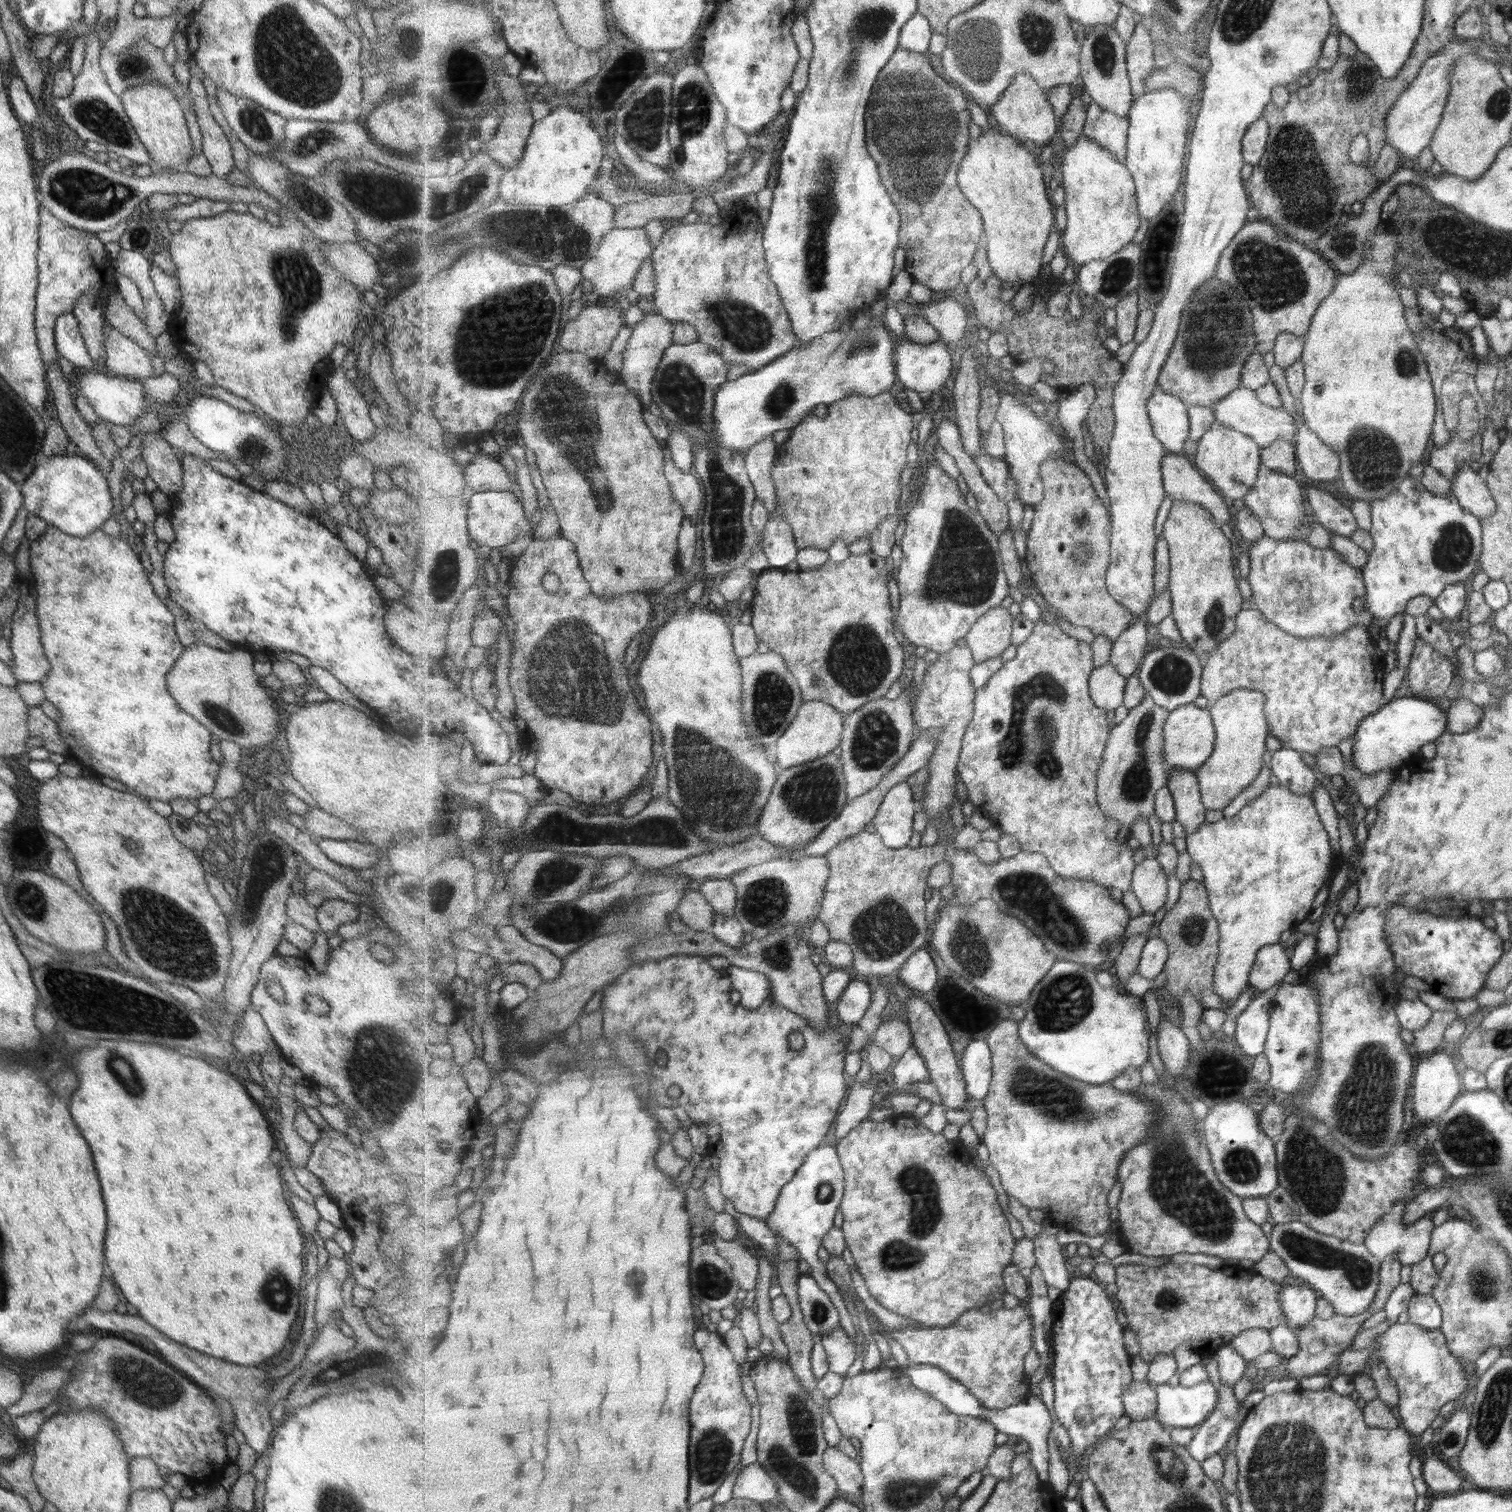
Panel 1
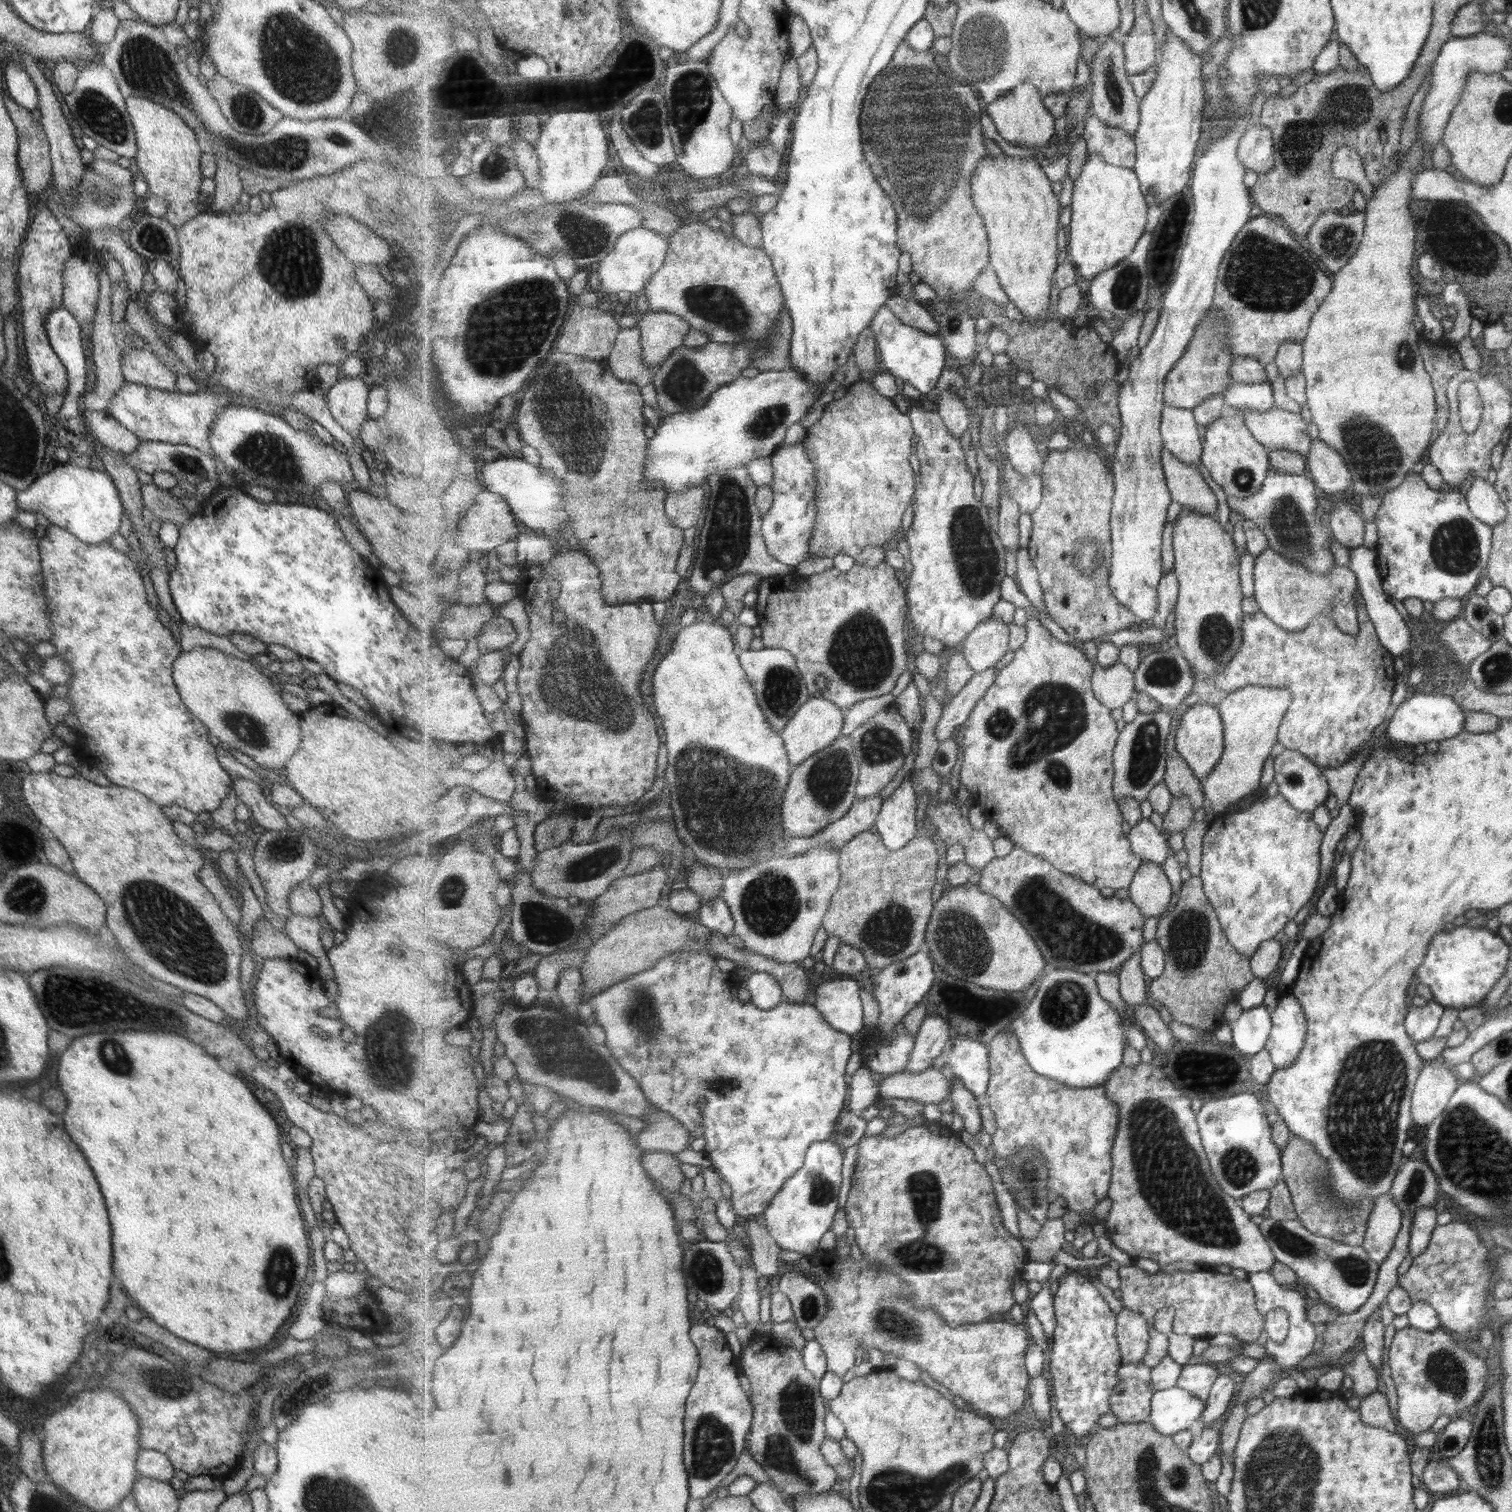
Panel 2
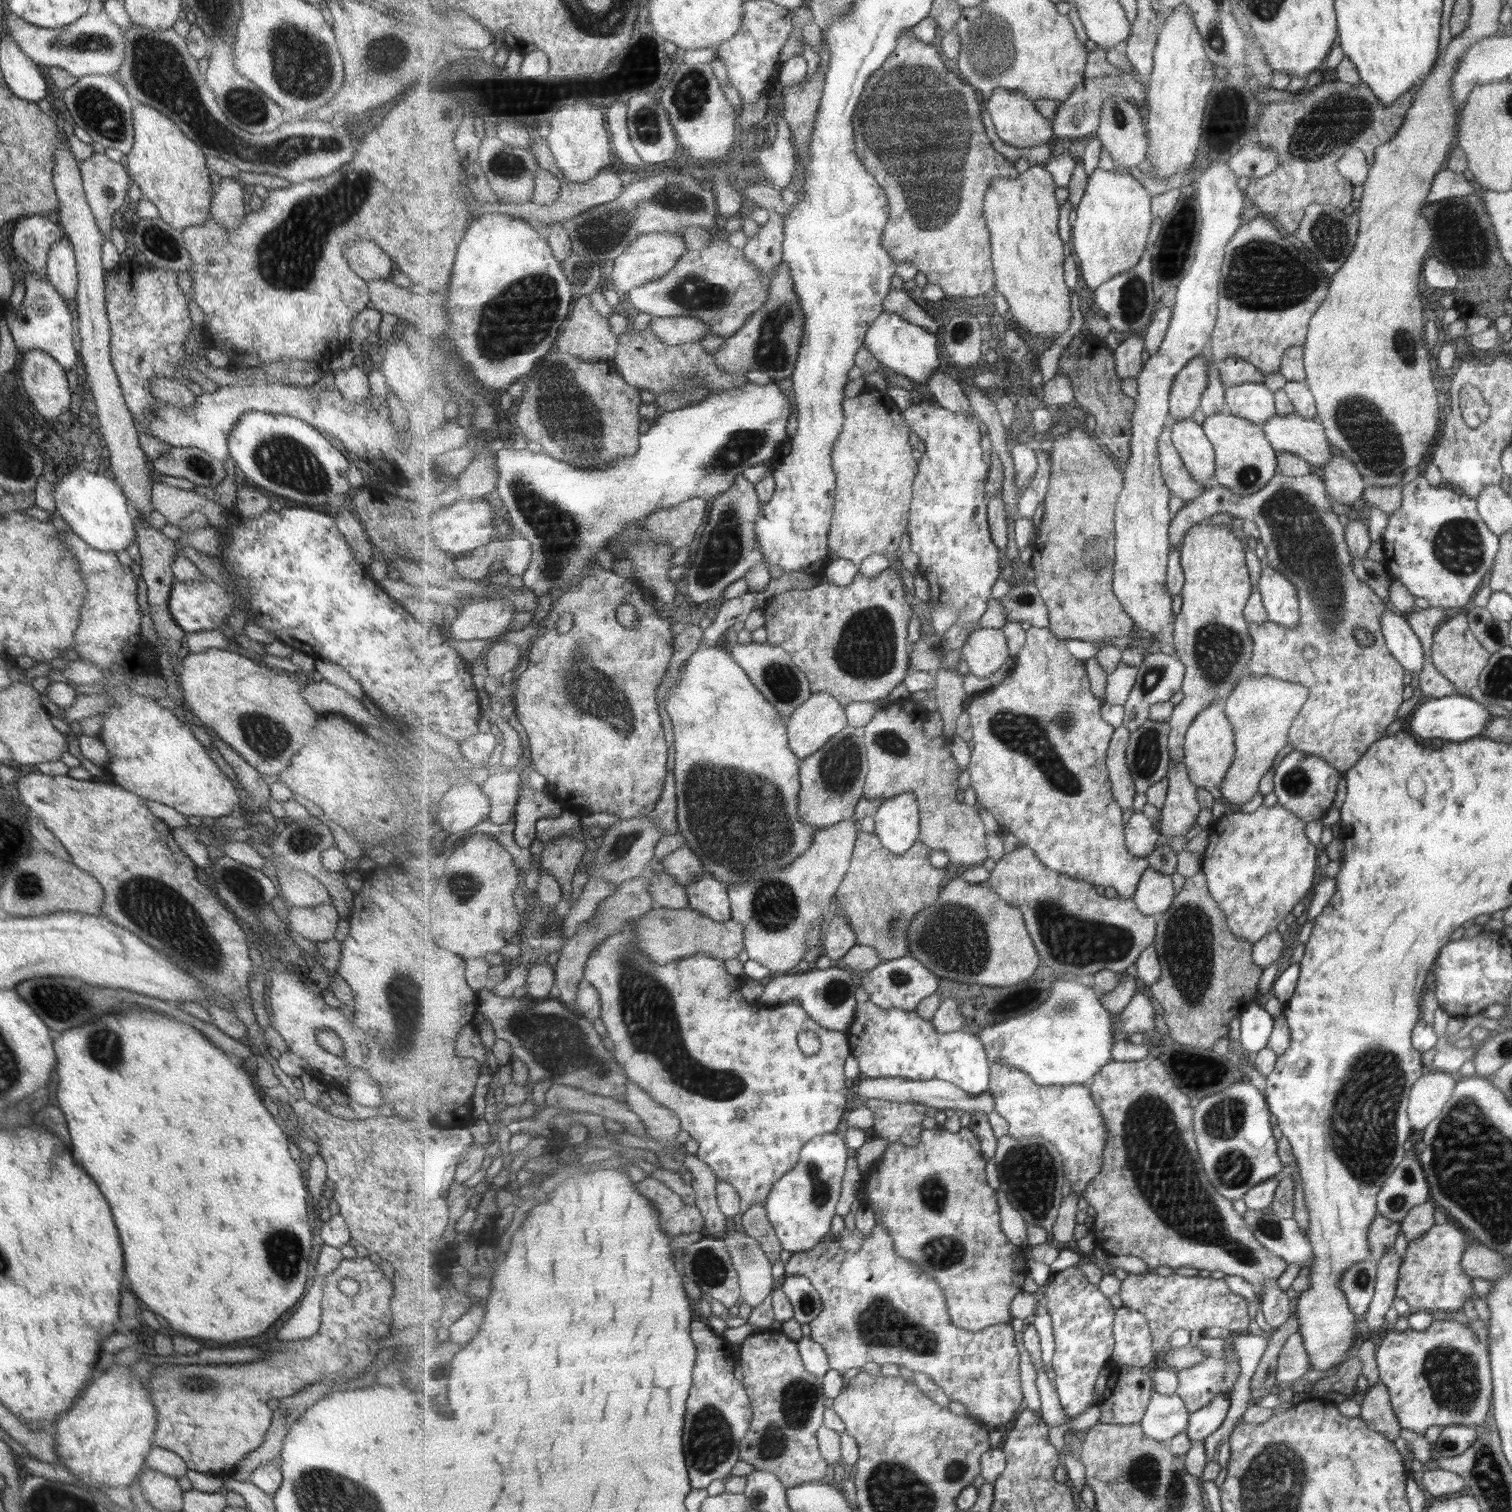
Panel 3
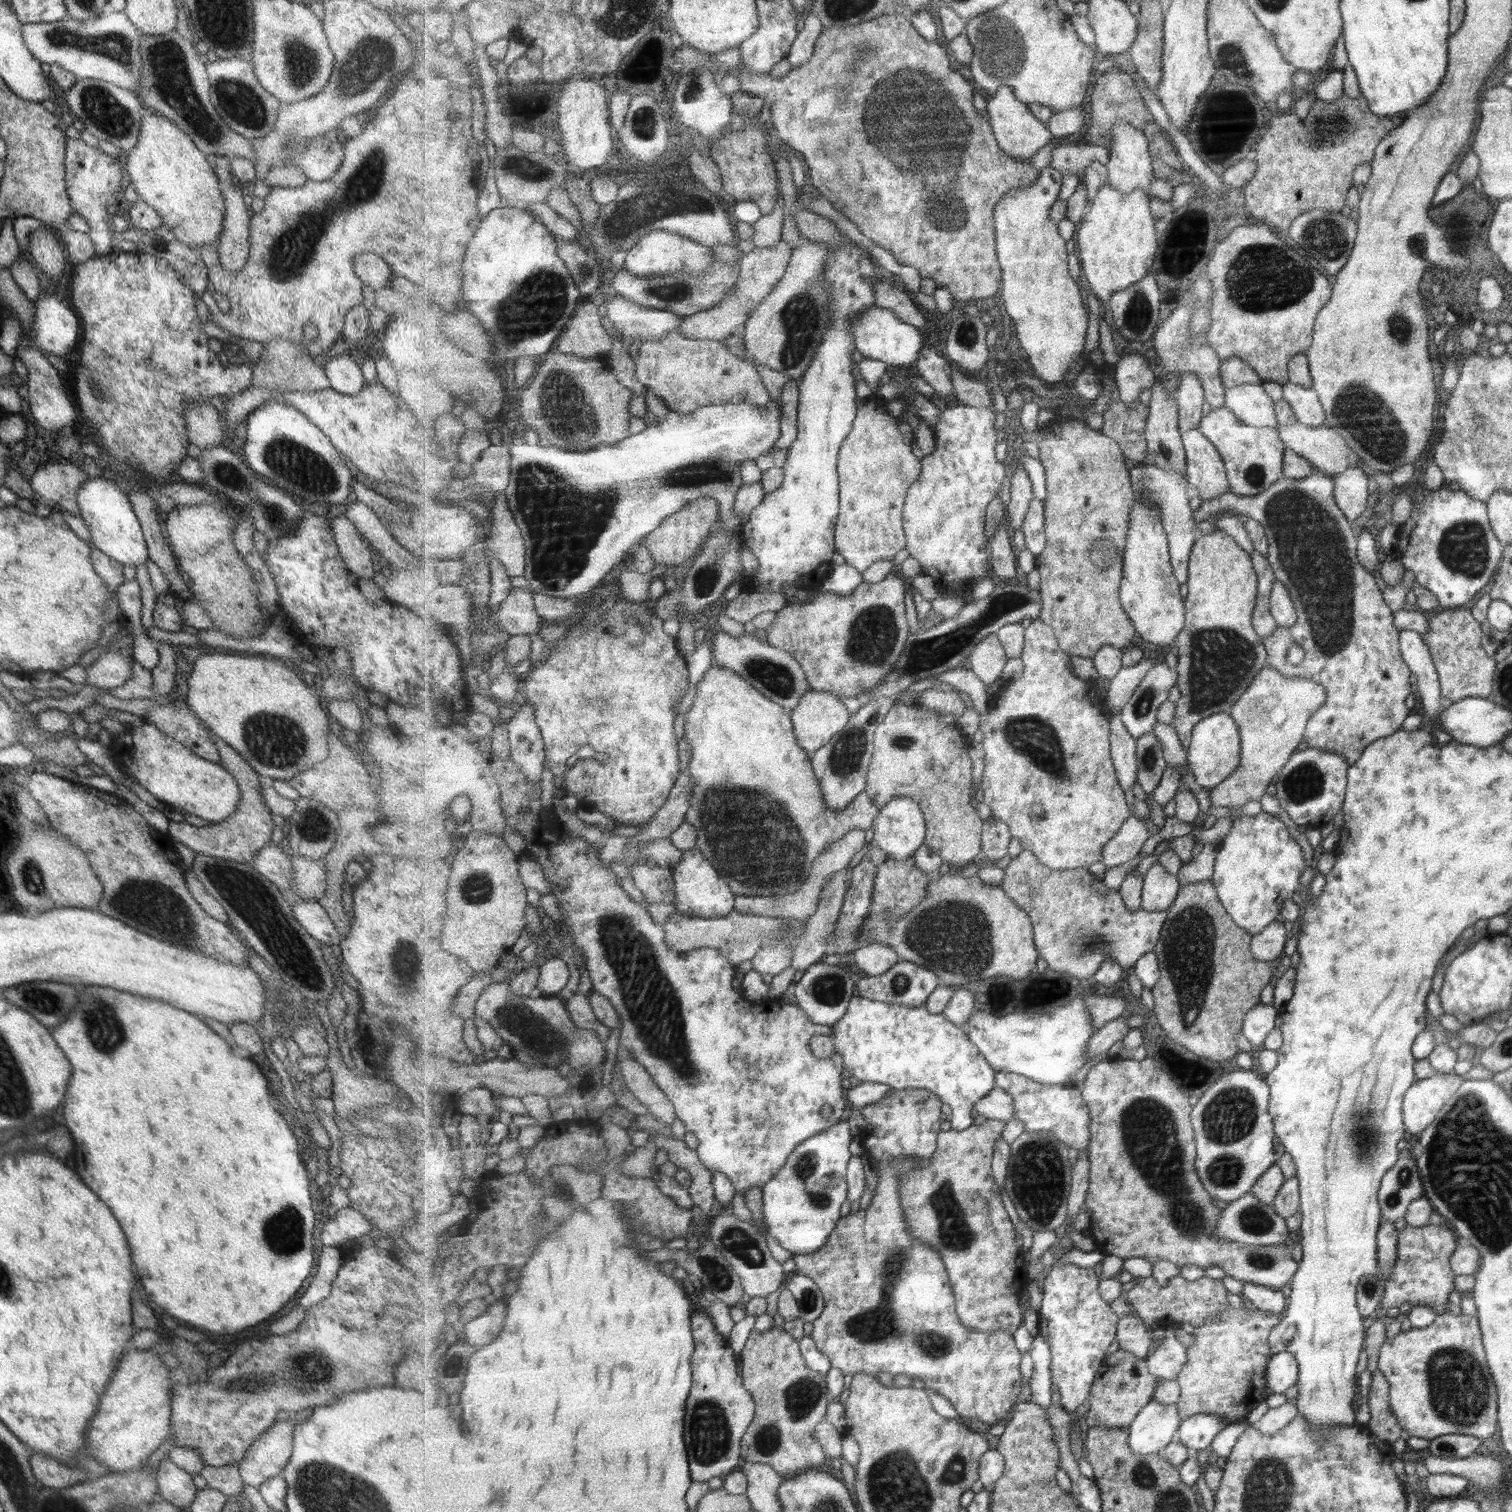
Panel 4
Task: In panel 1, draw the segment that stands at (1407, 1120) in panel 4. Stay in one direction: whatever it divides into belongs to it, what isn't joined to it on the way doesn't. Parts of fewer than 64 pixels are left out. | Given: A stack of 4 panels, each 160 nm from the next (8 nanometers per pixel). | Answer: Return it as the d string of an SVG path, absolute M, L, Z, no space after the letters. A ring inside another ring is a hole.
M1435 1051L1423 1057L1417 1057L1413 1065L1413 1081L1411 1082L1411 1102L1413 1112L1421 1120L1433 1121L1439 1114L1445 1113L1454 1098L1463 1091L1460 1077L1455 1071L1450 1055Z

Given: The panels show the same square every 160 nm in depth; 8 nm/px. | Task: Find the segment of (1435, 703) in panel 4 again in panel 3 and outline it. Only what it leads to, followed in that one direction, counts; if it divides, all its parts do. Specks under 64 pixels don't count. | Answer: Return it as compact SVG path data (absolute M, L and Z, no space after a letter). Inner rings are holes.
M1387 603L1379 616L1379 629L1391 656L1402 666L1403 670L1417 677L1424 661L1420 642L1400 612L1390 608Z

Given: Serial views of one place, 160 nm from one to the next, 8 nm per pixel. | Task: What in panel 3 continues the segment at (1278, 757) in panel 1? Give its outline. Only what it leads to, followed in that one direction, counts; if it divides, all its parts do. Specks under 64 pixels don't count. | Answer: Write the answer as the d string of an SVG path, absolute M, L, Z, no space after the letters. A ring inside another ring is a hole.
M1293 749L1286 754L1273 771L1273 794L1277 803L1285 810L1290 810L1295 817L1308 823L1321 820L1336 793L1338 771L1329 766L1324 760Z

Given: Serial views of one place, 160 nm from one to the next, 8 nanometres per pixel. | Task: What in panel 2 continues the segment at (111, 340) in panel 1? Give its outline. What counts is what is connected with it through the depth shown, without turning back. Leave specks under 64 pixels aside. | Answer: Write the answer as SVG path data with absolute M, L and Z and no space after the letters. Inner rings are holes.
M149 347L139 351L129 349L121 353L119 368L125 383L134 383L167 392L176 390L177 375L160 364Z

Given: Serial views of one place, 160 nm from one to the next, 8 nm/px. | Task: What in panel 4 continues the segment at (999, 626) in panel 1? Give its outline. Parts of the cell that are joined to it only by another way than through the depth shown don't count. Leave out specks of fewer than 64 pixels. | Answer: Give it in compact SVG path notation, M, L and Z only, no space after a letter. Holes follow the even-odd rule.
M996 633L986 636L974 648L969 658L971 669L989 685L1002 678L1009 659L1003 643Z

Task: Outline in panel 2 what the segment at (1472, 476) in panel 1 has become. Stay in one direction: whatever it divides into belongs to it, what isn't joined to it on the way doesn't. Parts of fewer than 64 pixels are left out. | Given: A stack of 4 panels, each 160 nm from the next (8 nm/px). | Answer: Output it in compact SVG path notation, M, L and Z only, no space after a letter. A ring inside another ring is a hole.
M1473 477L1467 481L1462 492L1470 513L1479 522L1491 527L1505 518L1505 507L1487 480Z

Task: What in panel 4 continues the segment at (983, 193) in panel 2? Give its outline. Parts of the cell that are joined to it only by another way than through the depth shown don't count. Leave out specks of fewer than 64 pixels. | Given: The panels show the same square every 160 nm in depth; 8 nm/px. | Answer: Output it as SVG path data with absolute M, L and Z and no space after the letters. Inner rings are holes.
M1051 166L1045 167L1041 171L1039 180L1033 186L1023 186L1011 190L998 202L998 205L994 210L996 238L998 239L998 259L1003 269L1004 282L1002 284L1002 290L998 295L1005 299L1005 306L1008 310L1008 314L1015 322L1017 339L1021 344L1020 350L1029 358L1030 364L1035 371L1035 375L1043 382L1059 383L1060 385L1061 381L1069 375L1069 371L1073 369L1075 362L1079 362L1083 359L1083 351L1085 351L1085 341L1087 341L1089 328L1089 314L1088 310L1085 310L1085 304L1083 304L1083 298L1081 298L1081 290L1079 290L1079 286L1077 286L1077 281L1073 280L1071 274L1069 274L1069 262L1067 262L1069 256L1067 256L1067 246L1065 246L1066 239L1059 235L1058 224L1055 224L1055 222L1051 221L1051 218L1049 218L1051 206L1053 206L1053 202L1057 202L1057 198L1059 198L1061 182L1063 182L1063 174L1061 174L1059 170L1055 170L1055 168Z

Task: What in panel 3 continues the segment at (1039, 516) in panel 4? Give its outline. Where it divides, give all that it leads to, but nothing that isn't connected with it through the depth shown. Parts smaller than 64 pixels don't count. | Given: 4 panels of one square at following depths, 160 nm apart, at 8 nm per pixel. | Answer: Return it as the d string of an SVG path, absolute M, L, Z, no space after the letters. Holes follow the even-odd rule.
M1040 452L1040 465L1035 479L1031 481L1027 489L1020 492L1018 512L1020 517L1033 518L1039 504L1046 500L1049 491L1050 477L1052 473L1052 458L1049 452Z

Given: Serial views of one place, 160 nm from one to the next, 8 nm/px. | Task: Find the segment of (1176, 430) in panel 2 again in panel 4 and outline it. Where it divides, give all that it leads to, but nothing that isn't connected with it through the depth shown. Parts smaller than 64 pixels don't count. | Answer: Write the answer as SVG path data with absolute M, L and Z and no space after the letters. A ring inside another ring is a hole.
M1197 428L1182 433L1188 462L1187 480L1199 489L1200 498L1211 500L1229 490L1225 463L1207 435Z

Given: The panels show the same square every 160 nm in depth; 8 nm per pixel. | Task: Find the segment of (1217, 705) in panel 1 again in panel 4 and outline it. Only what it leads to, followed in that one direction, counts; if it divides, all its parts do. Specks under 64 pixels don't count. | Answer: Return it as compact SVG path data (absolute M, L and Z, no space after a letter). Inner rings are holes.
M1269 666L1259 670L1259 678L1246 688L1247 694L1239 696L1228 714L1239 722L1239 738L1243 738L1243 762L1239 770L1231 773L1221 784L1210 791L1210 804L1236 808L1265 794L1267 784L1285 766L1289 755L1302 742L1307 719L1323 704L1325 689L1313 681L1299 677L1283 676ZM1275 704L1275 710L1273 710Z

